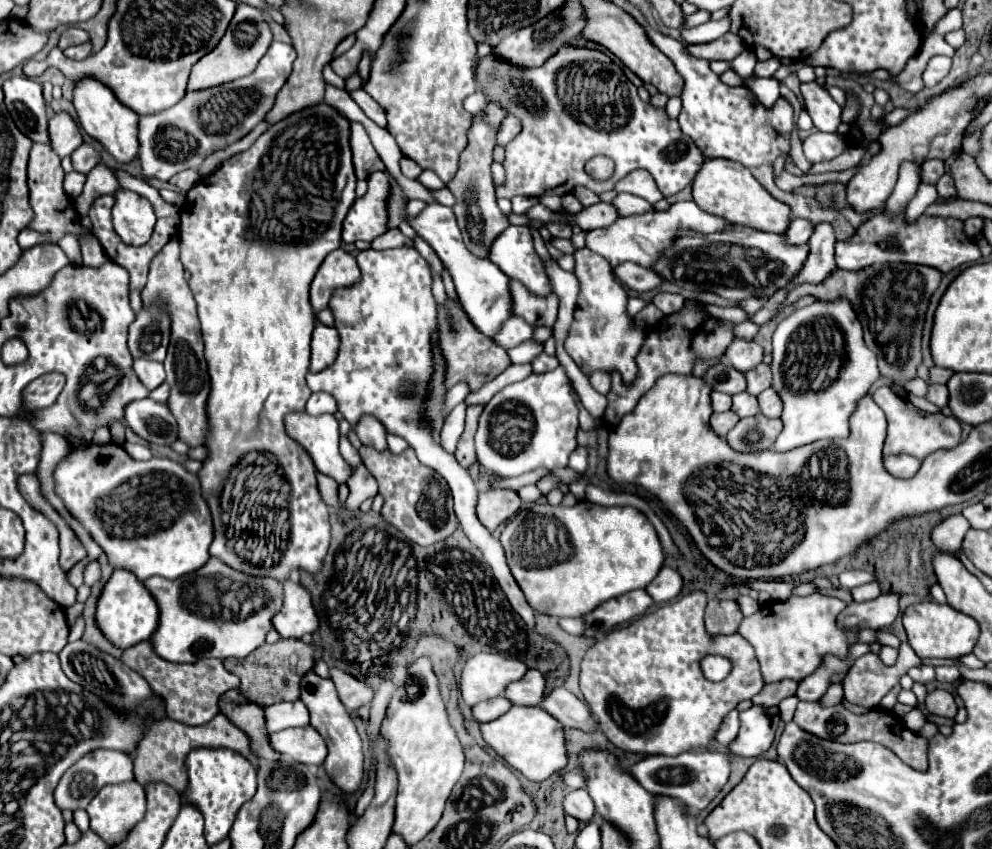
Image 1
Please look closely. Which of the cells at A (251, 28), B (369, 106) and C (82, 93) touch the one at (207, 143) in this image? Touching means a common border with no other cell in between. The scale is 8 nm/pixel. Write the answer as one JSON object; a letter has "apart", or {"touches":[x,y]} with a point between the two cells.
{"A":{"touches":[235,79]},"B":"apart","C":{"touches":[137,136]}}

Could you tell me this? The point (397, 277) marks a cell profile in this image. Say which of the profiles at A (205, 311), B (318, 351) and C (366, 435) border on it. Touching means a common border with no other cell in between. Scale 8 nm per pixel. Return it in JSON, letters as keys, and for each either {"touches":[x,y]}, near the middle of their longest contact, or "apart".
{"A":{"touches":[307,383]},"B":{"touches":[336,356]},"C":{"touches":[375,418]}}

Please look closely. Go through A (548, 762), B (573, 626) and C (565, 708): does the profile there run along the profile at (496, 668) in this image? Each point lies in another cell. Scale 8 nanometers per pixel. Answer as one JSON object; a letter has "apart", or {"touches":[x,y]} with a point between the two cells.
{"A":"apart","B":"apart","C":"apart"}

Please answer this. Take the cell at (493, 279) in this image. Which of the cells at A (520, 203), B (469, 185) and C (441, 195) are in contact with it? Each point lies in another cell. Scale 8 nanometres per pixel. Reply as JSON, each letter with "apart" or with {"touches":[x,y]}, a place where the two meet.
{"A":"apart","B":{"touches":[462,238]},"C":{"touches":[443,204]}}

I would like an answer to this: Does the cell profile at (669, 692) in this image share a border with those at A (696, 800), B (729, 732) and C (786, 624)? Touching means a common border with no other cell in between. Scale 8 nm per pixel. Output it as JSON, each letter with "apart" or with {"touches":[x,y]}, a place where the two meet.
{"A":{"touches":[678,754]},"B":{"touches":[722,722]},"C":{"touches":[755,655]}}

